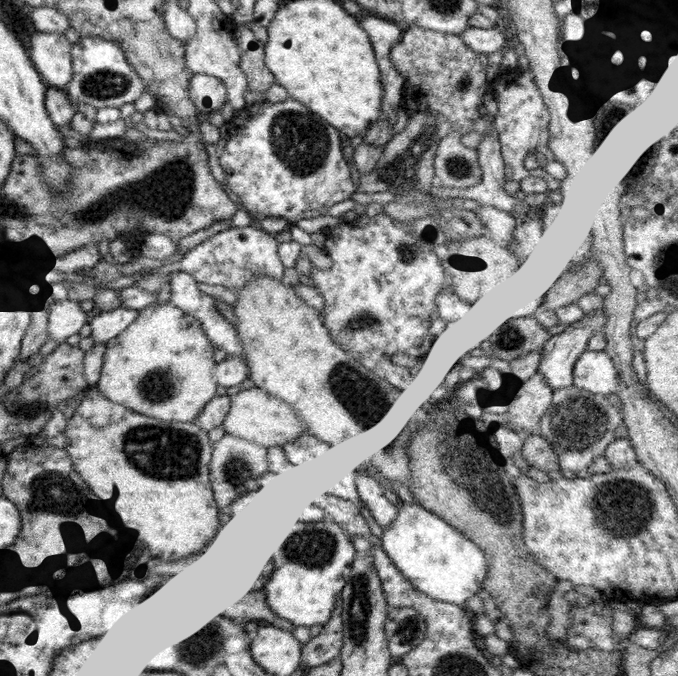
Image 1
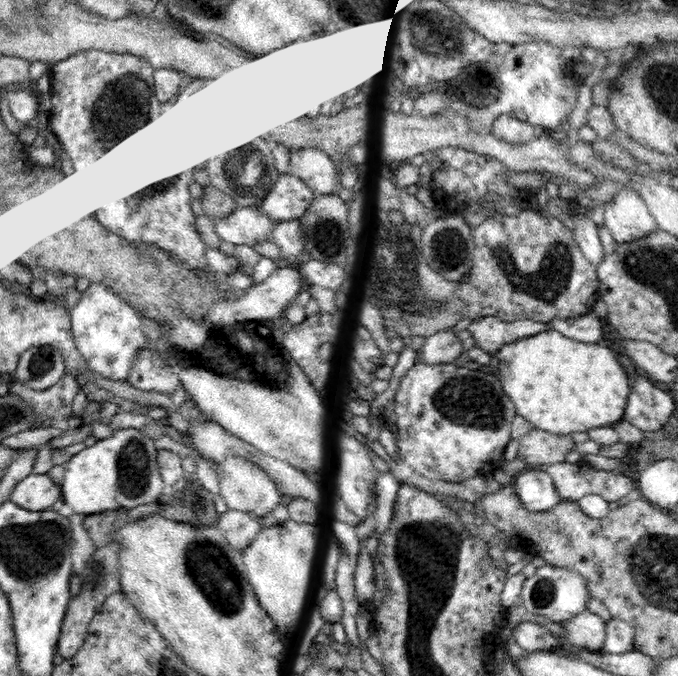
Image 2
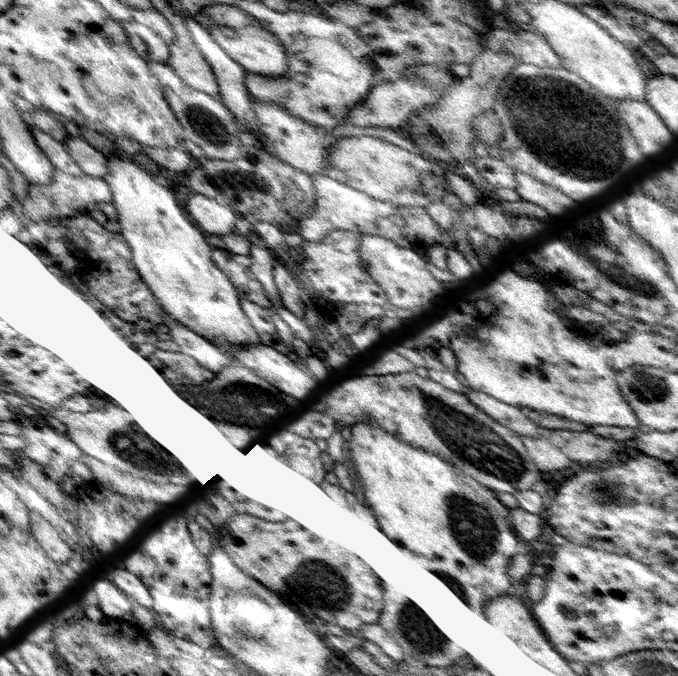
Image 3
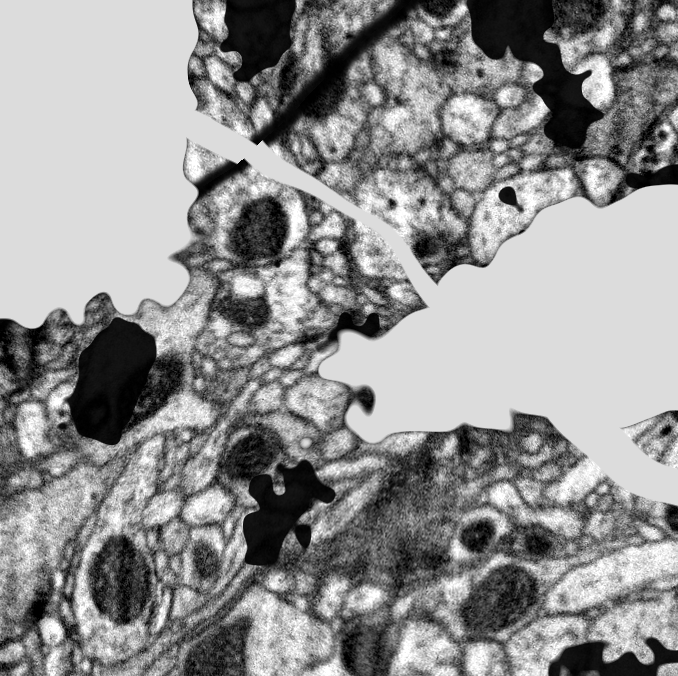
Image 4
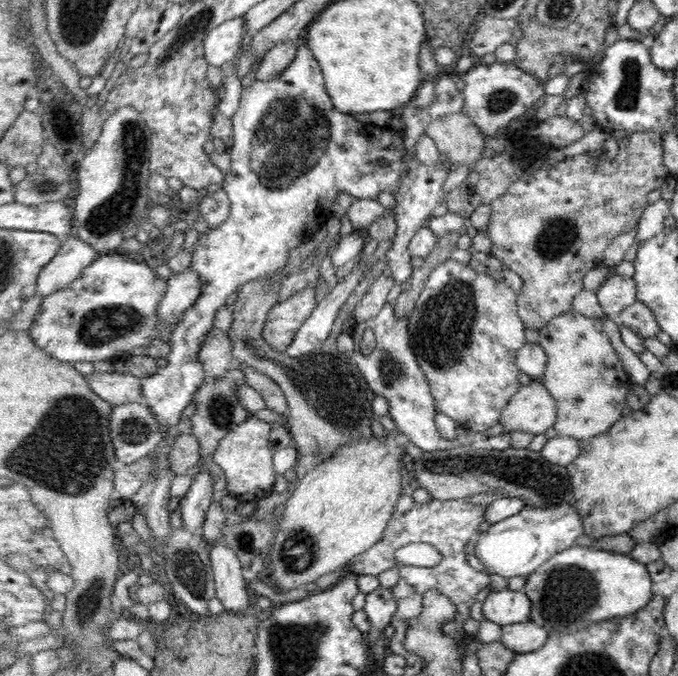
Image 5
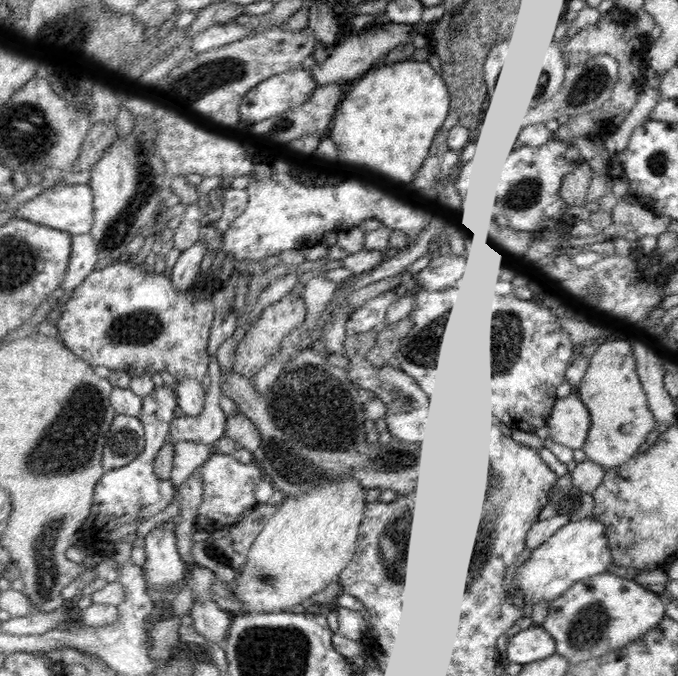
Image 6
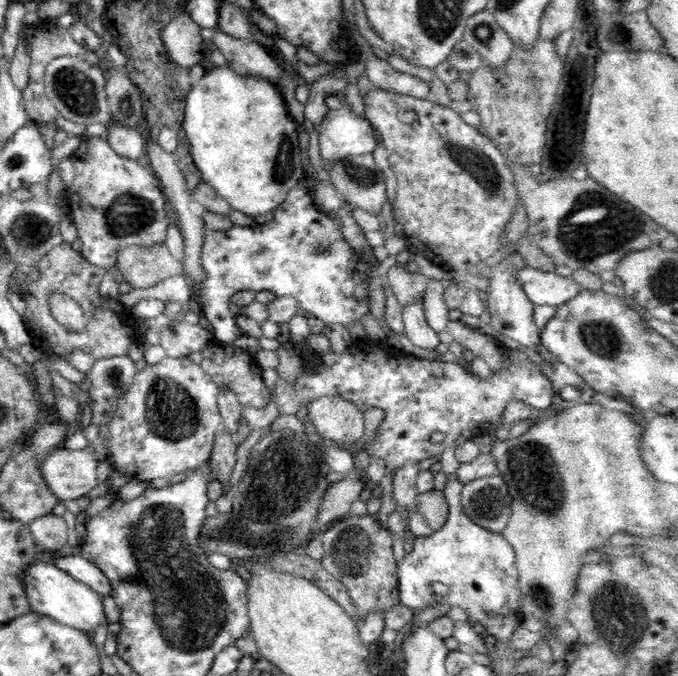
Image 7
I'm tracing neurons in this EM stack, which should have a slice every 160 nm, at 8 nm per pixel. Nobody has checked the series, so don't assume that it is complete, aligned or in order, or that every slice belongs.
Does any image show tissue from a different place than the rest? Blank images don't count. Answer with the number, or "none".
3

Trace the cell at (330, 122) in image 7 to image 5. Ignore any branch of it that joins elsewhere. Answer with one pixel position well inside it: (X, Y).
(222, 46)

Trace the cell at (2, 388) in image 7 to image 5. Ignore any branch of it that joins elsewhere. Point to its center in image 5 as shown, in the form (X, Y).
(640, 318)

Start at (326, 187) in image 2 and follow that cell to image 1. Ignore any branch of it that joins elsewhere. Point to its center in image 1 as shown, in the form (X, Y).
(593, 372)

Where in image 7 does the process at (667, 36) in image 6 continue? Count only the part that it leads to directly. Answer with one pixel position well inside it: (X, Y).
(9, 116)

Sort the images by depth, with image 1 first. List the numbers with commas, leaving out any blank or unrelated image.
1, 2, 4, 5, 6, 7

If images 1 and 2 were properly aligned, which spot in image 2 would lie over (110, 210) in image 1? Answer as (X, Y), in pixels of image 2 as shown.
(422, 603)

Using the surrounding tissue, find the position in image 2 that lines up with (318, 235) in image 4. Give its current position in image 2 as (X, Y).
(364, 440)

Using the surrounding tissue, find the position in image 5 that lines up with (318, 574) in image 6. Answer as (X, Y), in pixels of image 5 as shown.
(344, 557)

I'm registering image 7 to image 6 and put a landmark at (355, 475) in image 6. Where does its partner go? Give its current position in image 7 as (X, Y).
(239, 542)

